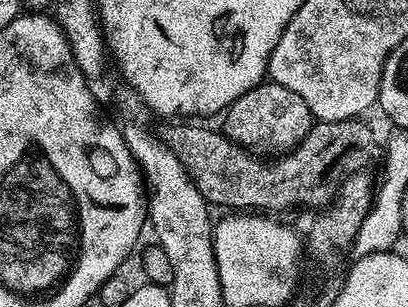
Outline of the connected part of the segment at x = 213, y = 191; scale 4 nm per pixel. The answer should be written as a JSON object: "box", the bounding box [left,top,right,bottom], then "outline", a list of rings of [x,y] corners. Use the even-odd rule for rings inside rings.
{"box":[158,118,376,213],"outline":[[[359,118],[343,119],[342,121],[313,122],[312,128],[302,137],[302,141],[292,151],[285,151],[275,157],[261,157],[247,151],[224,134],[223,130],[212,127],[199,127],[196,121],[164,121],[158,127],[160,140],[178,157],[182,169],[190,177],[190,181],[202,193],[202,197],[213,208],[224,209],[255,209],[260,213],[280,213],[291,207],[316,207],[323,209],[335,199],[340,187],[351,175],[360,171],[368,171],[376,159],[376,135],[360,123]]]}

